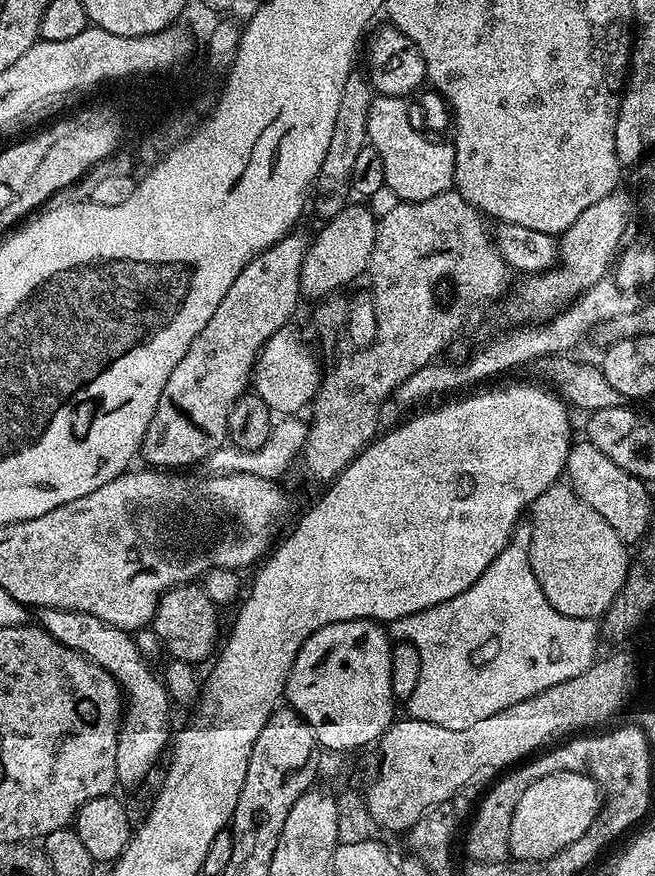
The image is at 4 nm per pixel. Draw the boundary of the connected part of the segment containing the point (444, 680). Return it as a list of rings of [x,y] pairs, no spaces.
[[[531,523],[517,524],[502,554],[490,562],[486,574],[482,574],[470,590],[462,590],[458,598],[450,598],[445,604],[391,621],[391,635],[414,645],[418,658],[422,658],[418,686],[414,686],[414,694],[406,702],[411,719],[462,730],[474,726],[474,722],[482,722],[482,718],[490,718],[490,714],[498,714],[498,710],[506,710],[506,706],[514,706],[514,702],[522,702],[550,686],[558,686],[558,682],[582,674],[597,659],[597,621],[558,614],[558,610],[546,602],[546,594],[542,594],[542,586],[538,586],[538,578],[534,578],[530,566],[531,545]]]

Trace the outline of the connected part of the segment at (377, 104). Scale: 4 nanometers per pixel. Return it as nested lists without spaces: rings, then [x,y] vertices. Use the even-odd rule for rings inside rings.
[[[377,95],[368,111],[366,130],[368,144],[378,150],[378,154],[382,154],[382,167],[386,169],[385,189],[389,193],[392,191],[397,201],[413,204],[434,198],[453,187],[456,149],[451,143],[435,144],[434,141],[427,140],[412,125],[408,103],[403,96]]]

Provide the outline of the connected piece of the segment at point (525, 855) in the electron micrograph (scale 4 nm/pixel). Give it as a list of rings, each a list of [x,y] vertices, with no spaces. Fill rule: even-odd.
[[[555,772],[546,774],[546,778],[538,778],[538,782],[522,794],[522,802],[518,802],[514,810],[508,839],[511,855],[518,860],[554,858],[558,850],[566,850],[570,842],[578,842],[578,838],[590,830],[601,803],[602,789],[588,776],[577,772]]]

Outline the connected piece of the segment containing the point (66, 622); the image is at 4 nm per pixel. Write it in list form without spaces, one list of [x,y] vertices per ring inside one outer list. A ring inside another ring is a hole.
[[[45,608],[39,616],[39,627],[48,631],[64,646],[70,646],[70,650],[78,650],[86,658],[105,668],[120,683],[126,703],[118,738],[116,779],[121,785],[134,787],[159,762],[163,752],[165,755],[170,744],[168,723],[172,720],[174,704],[163,679],[148,669],[149,661],[138,650],[135,639],[122,629],[102,622],[102,618],[94,618],[94,614],[78,610],[61,608]]]

